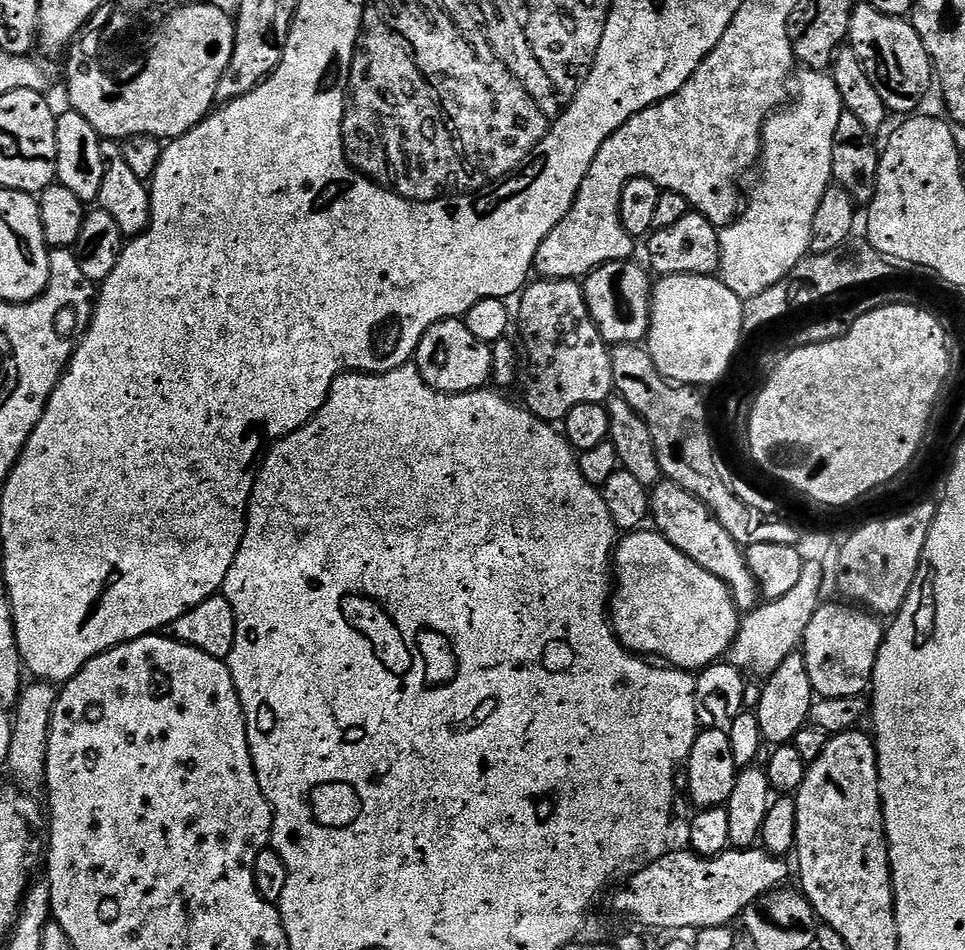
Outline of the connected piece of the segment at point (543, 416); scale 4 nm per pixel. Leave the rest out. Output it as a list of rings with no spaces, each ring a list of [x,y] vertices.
[[[543,278],[537,279],[535,282],[529,283],[527,287],[519,293],[518,301],[520,300],[520,316],[518,312],[518,328],[520,324],[520,340],[524,343],[524,352],[522,348],[522,356],[528,359],[528,365],[523,365],[522,380],[524,376],[524,400],[528,411],[534,413],[539,420],[545,422],[562,422],[566,418],[566,414],[570,414],[570,410],[574,410],[574,406],[582,406],[583,404],[604,404],[608,397],[613,395],[614,389],[612,383],[614,382],[614,370],[610,368],[610,358],[612,353],[610,345],[602,338],[602,334],[598,330],[598,326],[592,321],[590,310],[586,306],[586,294],[584,293],[584,286],[580,280],[546,280]]]

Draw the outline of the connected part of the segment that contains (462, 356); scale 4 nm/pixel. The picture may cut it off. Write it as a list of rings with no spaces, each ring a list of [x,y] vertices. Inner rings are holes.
[[[463,319],[443,320],[422,334],[414,363],[422,378],[434,390],[449,392],[452,396],[459,392],[478,392],[487,389],[493,379],[493,345],[482,342],[482,338],[474,338]]]

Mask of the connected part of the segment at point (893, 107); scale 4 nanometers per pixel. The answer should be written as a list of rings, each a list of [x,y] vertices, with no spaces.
[[[866,2],[857,3],[850,18],[847,43],[862,58],[866,75],[874,82],[874,90],[886,102],[889,113],[912,114],[934,88],[934,65],[932,55],[926,50],[918,30],[907,19],[887,16]]]

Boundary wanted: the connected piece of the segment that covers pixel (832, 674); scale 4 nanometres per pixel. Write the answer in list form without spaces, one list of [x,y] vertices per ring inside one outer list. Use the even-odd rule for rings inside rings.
[[[835,602],[823,604],[806,628],[802,655],[813,693],[821,699],[863,695],[871,685],[873,666],[883,644],[884,626],[865,609]]]

